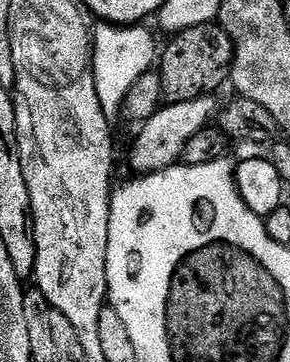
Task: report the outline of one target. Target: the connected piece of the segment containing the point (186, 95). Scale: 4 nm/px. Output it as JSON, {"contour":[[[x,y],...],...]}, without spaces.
{"contour":[[[217,22],[179,31],[171,39],[174,40],[160,51],[160,74],[164,85],[162,97],[166,103],[205,99],[230,83],[230,71],[234,68],[234,42]]]}

